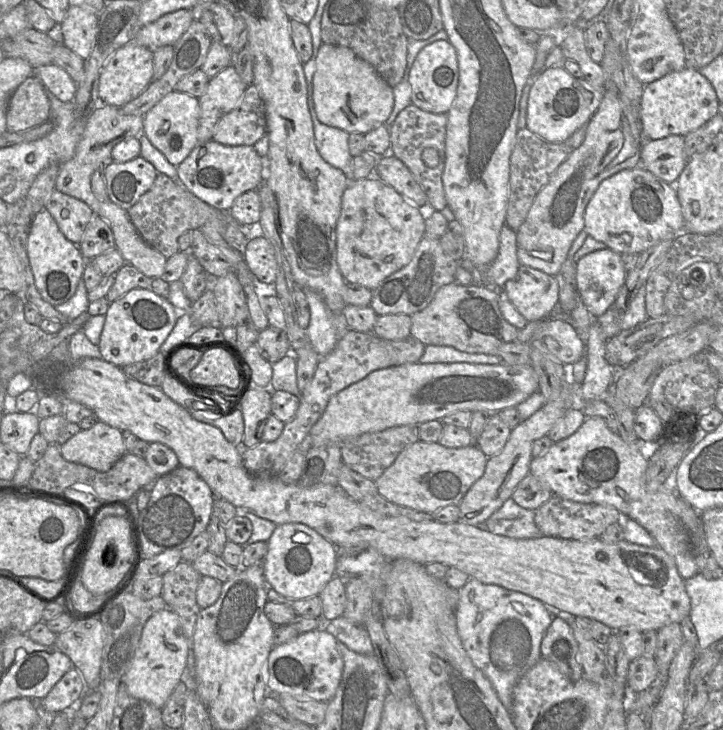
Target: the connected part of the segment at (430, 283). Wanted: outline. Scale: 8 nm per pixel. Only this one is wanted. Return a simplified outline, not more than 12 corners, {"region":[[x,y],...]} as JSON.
{"region":[[423,237],[411,261],[371,290],[380,316],[411,316],[455,282],[458,261]]}

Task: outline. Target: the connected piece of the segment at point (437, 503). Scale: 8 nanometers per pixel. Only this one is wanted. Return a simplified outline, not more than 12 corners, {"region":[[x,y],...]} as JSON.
{"region":[[420,439],[374,482],[425,513],[458,505],[484,474],[475,444]]}

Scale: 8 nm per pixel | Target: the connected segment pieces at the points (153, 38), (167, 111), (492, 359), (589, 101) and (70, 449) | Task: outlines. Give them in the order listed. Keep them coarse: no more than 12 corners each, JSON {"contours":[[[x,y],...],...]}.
{"contours":[[[180,9],[143,25],[135,36],[155,51],[173,45],[194,20]],[[173,90],[143,133],[178,166],[198,144],[199,97]],[[426,345],[419,363],[499,365],[495,355]],[[562,66],[540,72],[526,127],[562,142],[587,124],[603,90]],[[97,421],[60,447],[98,472],[125,453],[122,431]]]}

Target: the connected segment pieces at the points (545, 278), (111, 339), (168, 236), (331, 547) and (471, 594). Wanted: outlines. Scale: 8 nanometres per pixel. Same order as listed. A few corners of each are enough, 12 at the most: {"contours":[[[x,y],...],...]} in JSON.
{"contours":[[[520,265],[501,291],[528,322],[552,317],[555,276]],[[131,289],[109,303],[98,343],[124,367],[153,357],[178,314]],[[163,173],[127,212],[167,259],[208,220],[235,221]],[[281,524],[262,567],[291,599],[319,595],[336,546],[304,524]],[[470,578],[456,628],[510,712],[554,616],[536,598]]]}

